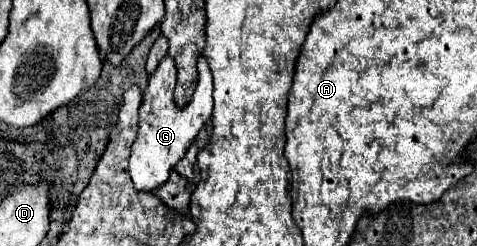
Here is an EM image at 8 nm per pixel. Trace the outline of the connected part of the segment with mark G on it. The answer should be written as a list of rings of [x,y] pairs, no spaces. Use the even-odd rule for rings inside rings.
[[[204,55],[198,59],[198,85],[190,103],[182,109],[174,103],[174,89],[177,80],[177,69],[172,58],[164,57],[158,69],[150,75],[144,99],[138,111],[138,137],[130,153],[130,175],[138,191],[154,191],[168,179],[170,169],[184,157],[190,143],[196,139],[202,125],[212,115],[212,73]]]

